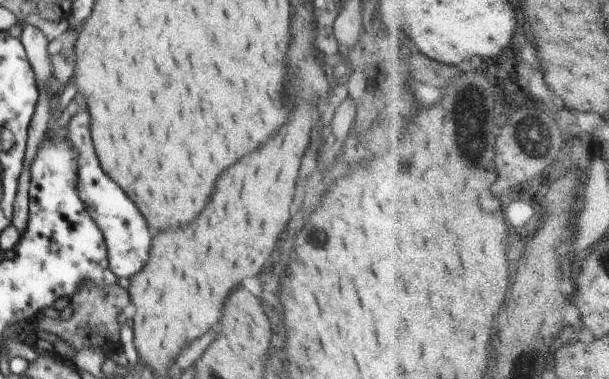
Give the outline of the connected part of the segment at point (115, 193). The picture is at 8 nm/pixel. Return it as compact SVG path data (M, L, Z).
M86 110L73 115L68 123L68 141L76 155L78 163L76 190L87 213L93 218L103 234L108 264L112 272L119 277L130 278L135 275L149 259L151 233L147 221L137 209L137 205L119 189L119 185L101 169L93 143L91 143L89 113Z

